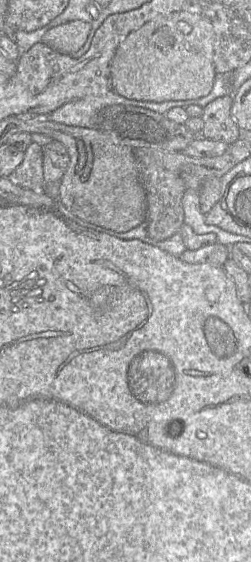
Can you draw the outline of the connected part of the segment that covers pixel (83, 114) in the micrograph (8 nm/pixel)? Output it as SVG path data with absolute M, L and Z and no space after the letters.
M109 90L106 94L96 98L78 99L57 108L47 118L50 121L62 123L68 126L94 128L94 115L103 107L123 104L137 106L137 101L128 99Z

